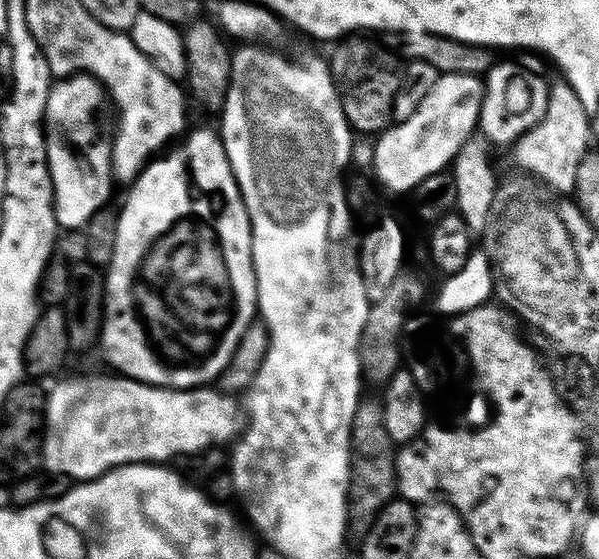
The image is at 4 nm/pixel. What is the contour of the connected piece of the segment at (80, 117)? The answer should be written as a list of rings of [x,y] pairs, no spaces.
[[[75,73],[72,74],[70,77],[63,77],[60,78],[58,81],[52,82],[51,90],[48,93],[47,107],[44,109],[42,122],[45,124],[45,128],[47,127],[47,141],[45,141],[46,165],[48,171],[49,185],[52,185],[51,191],[53,194],[55,194],[55,205],[53,205],[54,219],[56,221],[56,224],[58,224],[60,228],[86,228],[91,222],[92,217],[96,215],[99,210],[108,206],[109,202],[107,202],[107,198],[109,198],[111,195],[111,183],[113,184],[113,172],[111,169],[113,148],[113,139],[111,134],[113,131],[113,119],[111,123],[111,113],[113,117],[113,107],[112,104],[109,102],[108,92],[105,90],[103,84],[100,83],[94,75],[89,75],[86,73]]]

